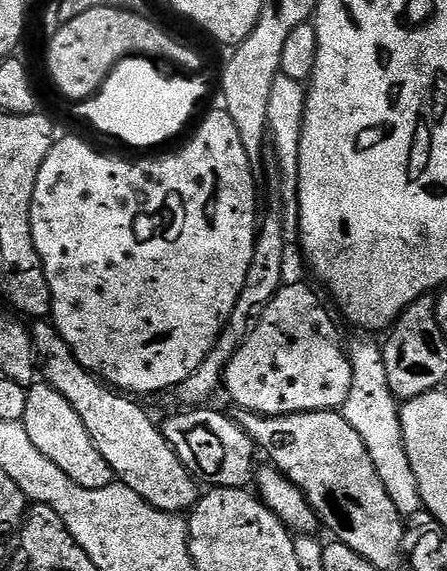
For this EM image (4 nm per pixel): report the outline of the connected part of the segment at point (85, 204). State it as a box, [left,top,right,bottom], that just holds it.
[31,109,257,397]

